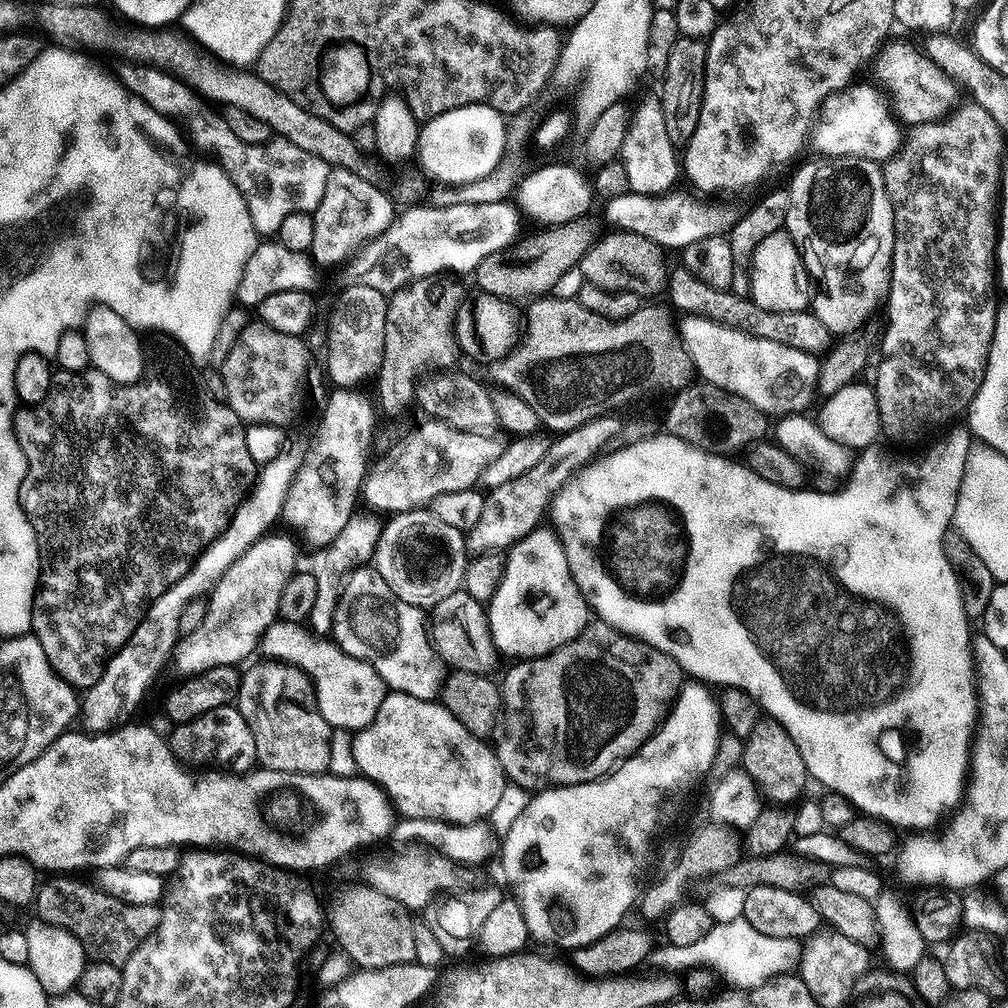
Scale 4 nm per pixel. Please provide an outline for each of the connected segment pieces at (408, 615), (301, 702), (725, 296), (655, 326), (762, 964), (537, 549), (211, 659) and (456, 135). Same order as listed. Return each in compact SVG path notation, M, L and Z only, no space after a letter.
M360 567L347 577L330 636L344 652L359 660L369 660L391 691L414 694L414 698L423 700L439 697L446 665L432 645L425 613L410 606L410 602L402 602L375 567Z
M264 658L261 661L261 664L256 664L253 668L243 669L240 693L234 701L242 718L246 718L252 726L259 767L279 772L327 773L334 729L322 716L320 707L316 704L316 685L303 669L296 668L293 664L273 658Z
M682 266L671 269L666 296L672 299L671 307L677 313L689 316L701 316L707 320L718 322L722 326L730 326L734 330L742 330L742 334L750 334L754 338L766 338L766 342L782 342L782 346L794 346L794 350L813 354L827 353L834 343L834 333L822 326L822 322L810 310L762 310L747 295L735 296L735 291L726 288L706 286L694 274L687 272Z
M536 298L526 312L526 327L516 348L491 365L492 376L501 389L521 396L538 414L541 425L556 434L572 432L595 416L615 413L615 408L644 396L647 392L675 394L694 380L690 354L680 340L677 321L667 307L642 306L630 318L607 320L582 306L579 299Z
M739 916L732 922L720 923L712 926L710 933L706 934L701 941L694 942L689 946L674 946L665 943L655 951L654 960L664 970L692 970L695 968L707 968L706 965L724 974L725 978L733 987L743 990L745 988L756 988L766 980L775 979L781 975L789 975L799 967L800 956L803 952L801 941L792 938L773 938L759 933L745 920Z
M541 526L535 528L530 534L526 534L518 543L513 544L511 548L507 549L502 582L498 586L498 590L493 594L492 599L487 601L486 611L488 614L488 625L490 626L490 632L492 634L492 641L497 651L503 657L506 655L514 656L512 658L519 658L520 660L533 660L536 656L545 656L554 650L558 650L562 646L566 646L566 642L578 638L578 634L584 632L584 627L590 622L588 600L580 593L580 587L574 582L574 578L570 574L570 562L566 562L566 554L564 553L564 547L560 544L560 537L556 535L551 527Z
M291 535L262 537L246 550L222 574L207 597L208 609L202 626L185 635L174 649L174 664L181 677L196 676L218 666L239 665L253 651L259 649L269 626L276 623L280 615L280 599L286 582L290 582L296 571L297 541Z
M467 104L423 121L415 150L415 155L420 156L421 171L441 185L470 183L495 172L506 153L504 120L505 113L489 104Z

